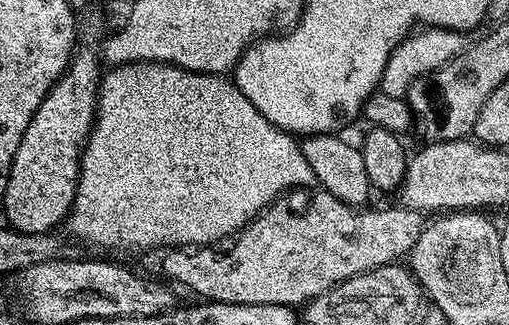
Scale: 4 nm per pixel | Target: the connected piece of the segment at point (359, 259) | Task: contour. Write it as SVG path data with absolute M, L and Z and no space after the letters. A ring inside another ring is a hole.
M294 188L288 194L281 195L272 202L266 210L261 211L248 226L244 226L241 231L228 243L226 250L217 250L216 245L199 246L196 248L169 248L160 255L161 270L170 278L170 283L178 282L181 286L186 286L189 290L194 290L198 294L198 299L208 300L210 302L230 302L231 304L279 304L280 306L300 307L302 304L310 302L312 298L317 298L323 292L343 284L351 276L359 276L368 270L374 270L380 266L392 266L398 260L404 259L413 251L415 240L425 231L427 218L422 211L408 210L407 207L400 204L389 206L386 210L369 210L370 208L358 208L347 205L343 200L328 193L324 189L318 189L318 194L309 195L310 191L305 188Z

